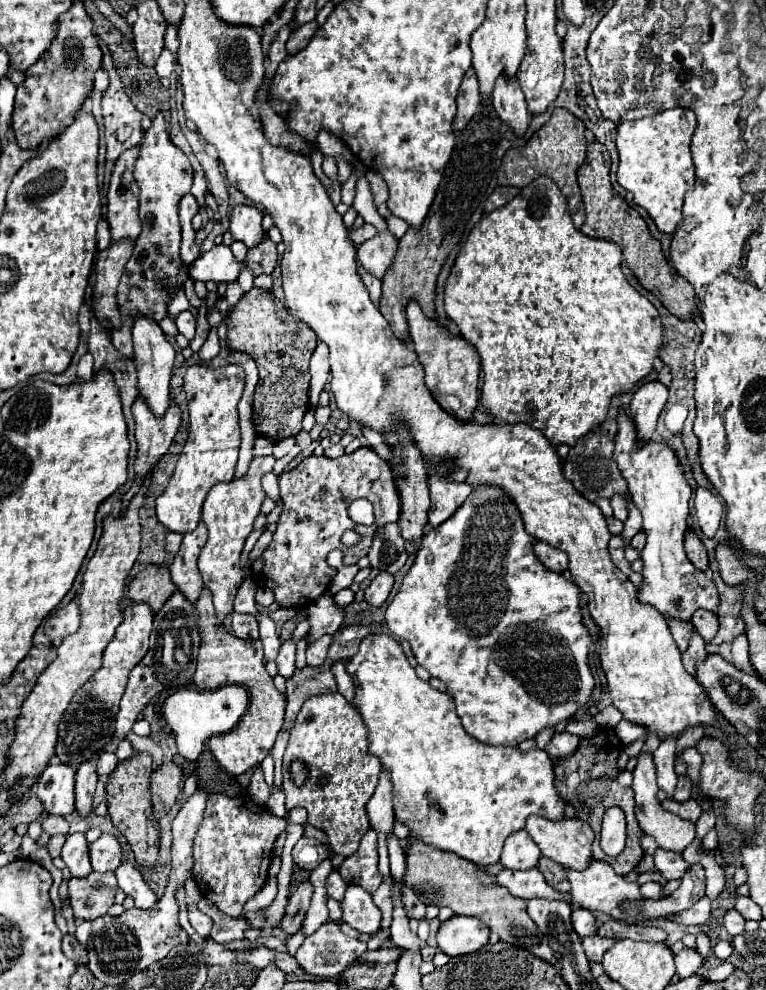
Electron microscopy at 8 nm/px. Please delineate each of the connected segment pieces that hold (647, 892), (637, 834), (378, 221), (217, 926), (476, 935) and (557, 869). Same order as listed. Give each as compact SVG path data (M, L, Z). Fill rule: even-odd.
M647 882L640 887L641 895L644 898L663 898L661 886L658 882Z
M599 728L593 738L581 738L579 750L575 750L575 754L571 754L571 758L563 758L563 760L555 762L555 788L561 794L561 798L575 808L577 818L585 820L589 826L593 826L593 830L601 828L601 818L609 806L623 808L623 812L627 816L627 848L619 856L611 858L601 850L599 838L595 838L593 858L607 862L617 874L625 876L639 864L639 860L643 856L643 850L639 844L639 838L643 836L643 832L641 832L639 822L635 820L635 812L633 812L635 810L633 790L617 784L617 774L619 774L617 758L621 752L623 752L623 744L619 742L615 730L613 728Z
M361 176L357 182L357 196L355 196L353 208L365 218L365 222L373 224L377 230L387 230L387 222L379 216L379 212L373 204L373 194L371 194L371 188L369 188L369 182L365 176Z
M207 898L199 900L199 910L211 918L211 936L219 944L229 944L233 940L245 938L243 930L249 926L245 918L231 918L223 912L219 912L213 902L207 902Z
M453 916L443 922L437 932L437 946L447 956L471 954L485 946L489 940L489 928L471 916Z
M541 858L537 868L543 872L545 880L547 880L553 888L557 888L557 890L561 890L561 892L569 892L567 872L565 872L563 866L559 866L557 862L553 862L553 860L549 860L549 858Z

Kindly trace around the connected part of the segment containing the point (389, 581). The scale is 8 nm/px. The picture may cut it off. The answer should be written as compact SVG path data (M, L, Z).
M379 572L365 590L365 602L371 606L381 606L389 598L391 590L393 590L393 576Z

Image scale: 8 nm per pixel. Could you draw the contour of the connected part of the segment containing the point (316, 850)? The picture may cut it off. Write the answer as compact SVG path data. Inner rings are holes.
M301 838L293 848L293 860L305 870L315 870L323 860L329 858L329 850L315 838Z

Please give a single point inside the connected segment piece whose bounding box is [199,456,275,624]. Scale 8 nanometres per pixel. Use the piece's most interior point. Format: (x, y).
(230, 509)

